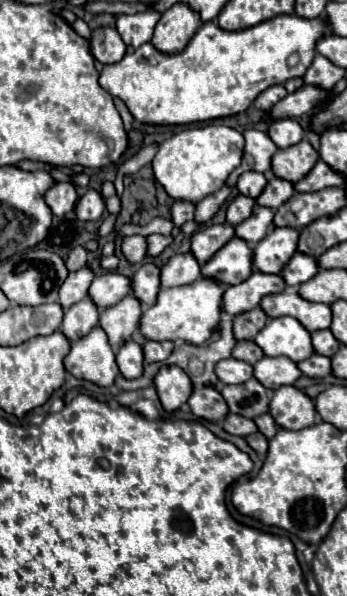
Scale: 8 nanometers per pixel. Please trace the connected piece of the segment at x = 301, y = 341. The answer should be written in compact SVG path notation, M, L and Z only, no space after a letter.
M290 316L268 320L264 330L256 334L254 342L266 356L288 356L292 362L302 362L314 352L310 332Z

